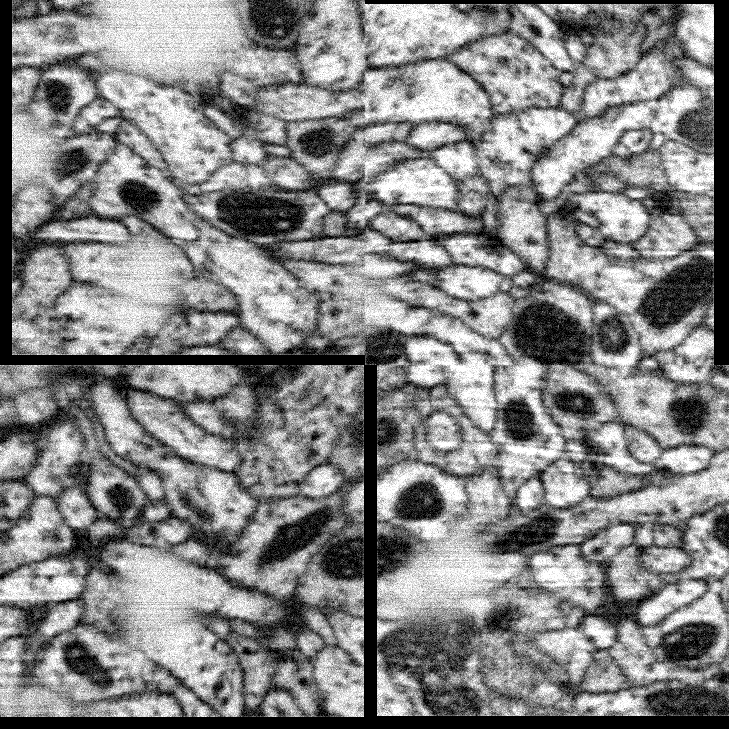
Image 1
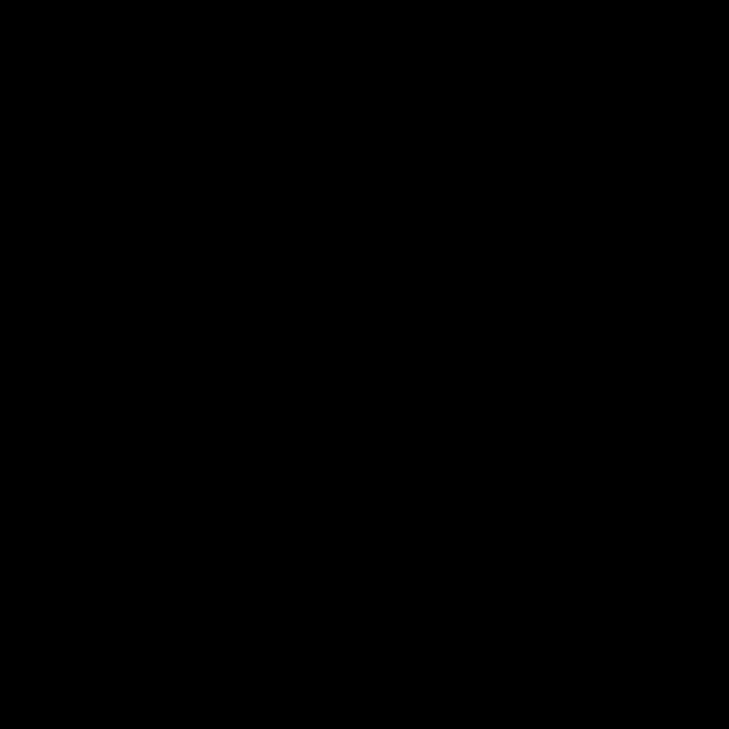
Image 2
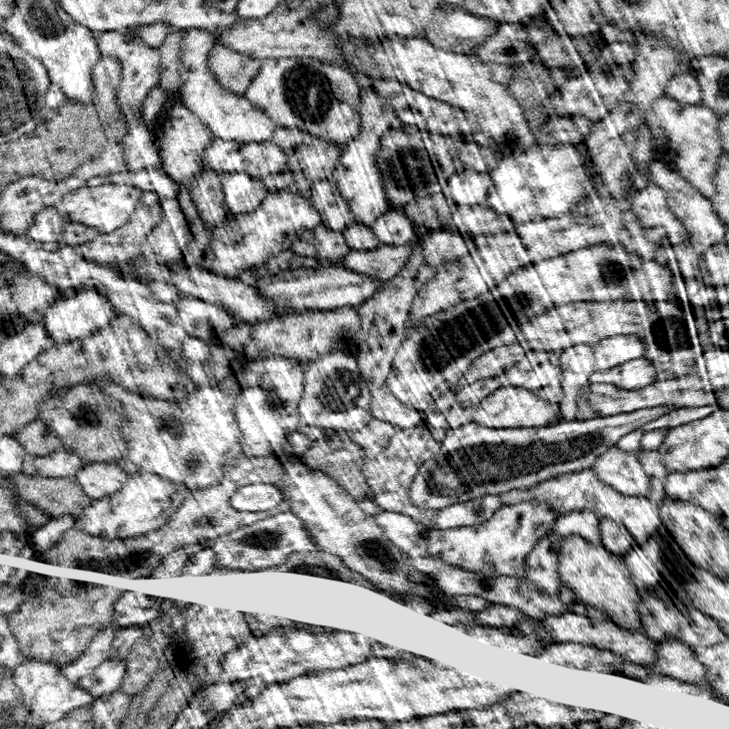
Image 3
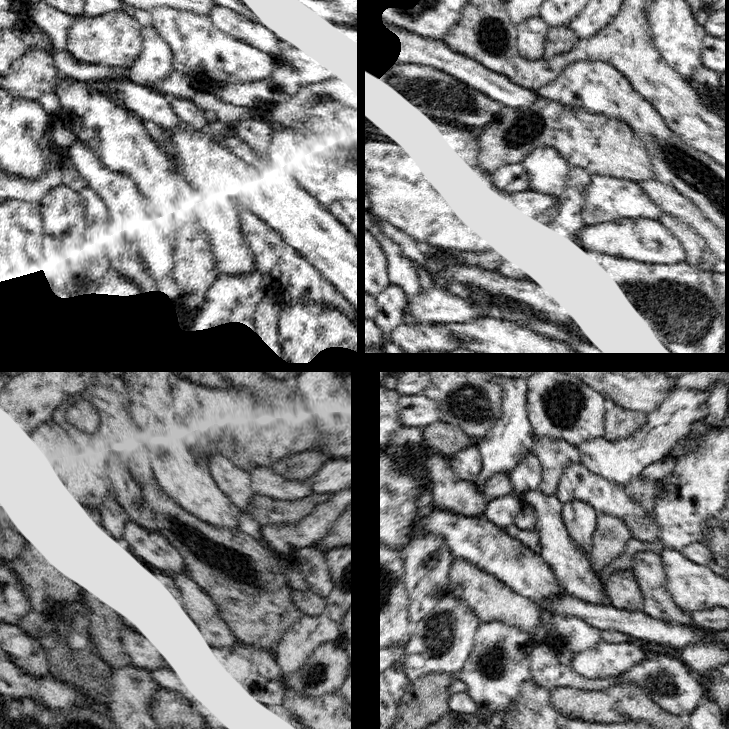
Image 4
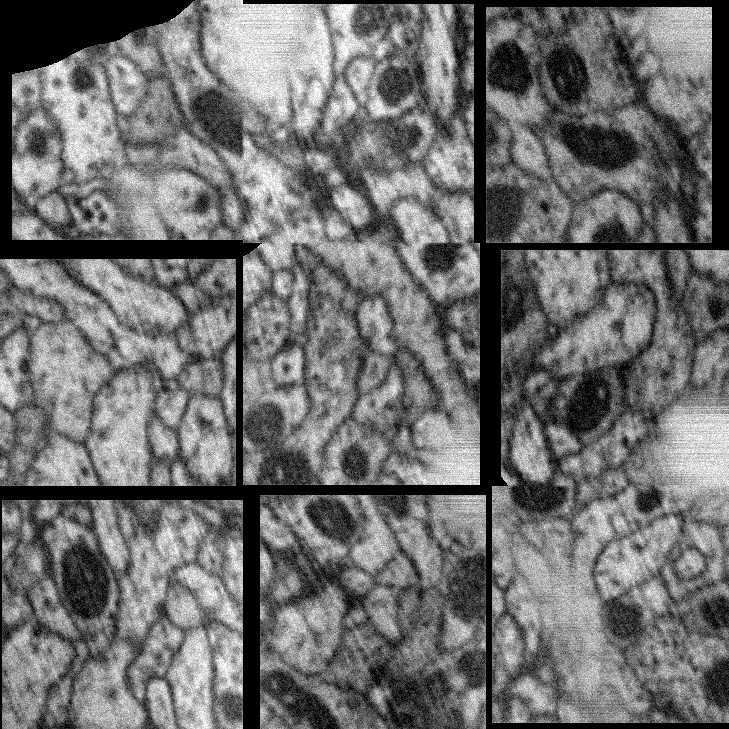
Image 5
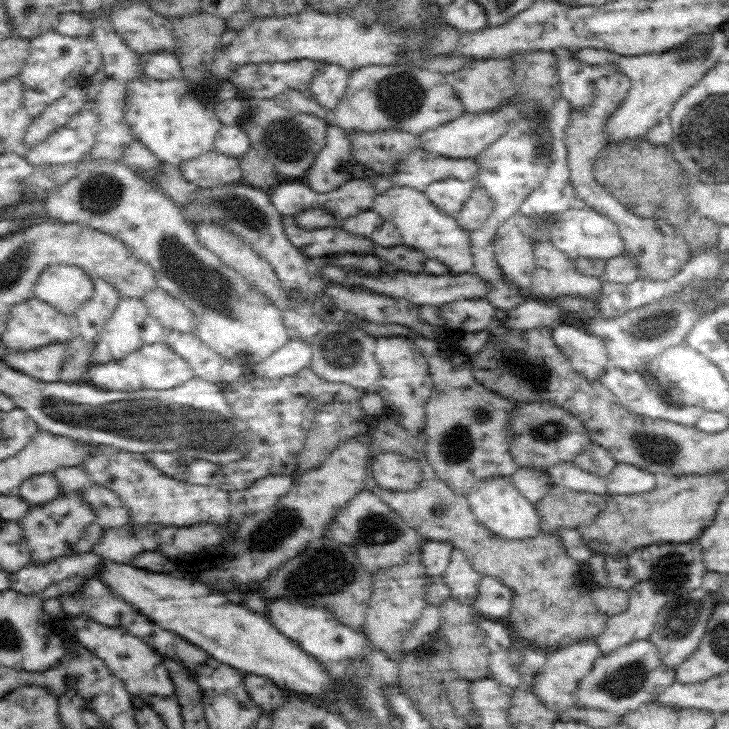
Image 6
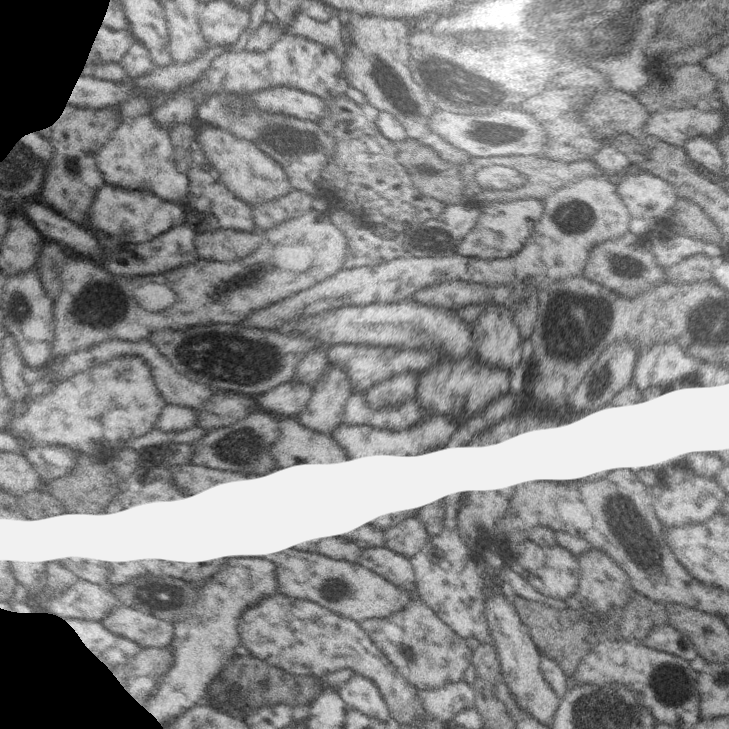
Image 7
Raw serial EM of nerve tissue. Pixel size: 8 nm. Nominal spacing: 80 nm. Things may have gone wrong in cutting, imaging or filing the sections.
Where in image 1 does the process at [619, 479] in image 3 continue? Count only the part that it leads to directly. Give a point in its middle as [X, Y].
[15, 457]

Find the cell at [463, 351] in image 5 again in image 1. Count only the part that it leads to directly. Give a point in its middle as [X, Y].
[608, 543]

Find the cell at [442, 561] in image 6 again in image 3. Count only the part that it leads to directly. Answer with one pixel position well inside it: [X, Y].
[200, 564]

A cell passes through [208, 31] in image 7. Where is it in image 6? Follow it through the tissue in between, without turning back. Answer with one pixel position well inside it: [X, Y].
[42, 488]

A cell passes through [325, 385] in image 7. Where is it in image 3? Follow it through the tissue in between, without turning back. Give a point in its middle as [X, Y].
[325, 198]

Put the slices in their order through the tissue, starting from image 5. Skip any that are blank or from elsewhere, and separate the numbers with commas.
5, 1, 7, 6, 3, 4

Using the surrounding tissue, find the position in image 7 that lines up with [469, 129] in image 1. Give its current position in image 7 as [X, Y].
[406, 574]

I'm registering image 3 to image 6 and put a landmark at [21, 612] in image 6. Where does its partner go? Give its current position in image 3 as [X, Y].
[640, 728]

